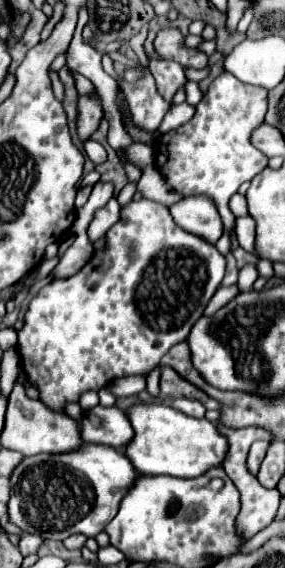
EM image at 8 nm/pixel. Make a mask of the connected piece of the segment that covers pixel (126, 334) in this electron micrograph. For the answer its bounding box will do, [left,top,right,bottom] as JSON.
[17,198,225,412]

